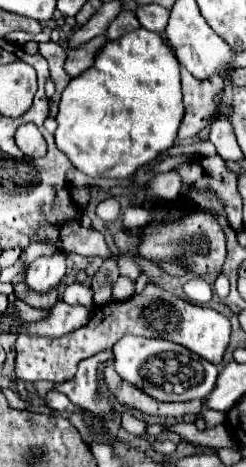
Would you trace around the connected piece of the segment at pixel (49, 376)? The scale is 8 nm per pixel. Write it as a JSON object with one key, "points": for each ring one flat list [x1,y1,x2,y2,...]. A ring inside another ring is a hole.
{"points":[[148,282,146,288,140,294,130,296,128,300,122,302,108,302,104,306,96,306,88,324,58,336,32,336,32,334,20,334,16,340,16,375,17,391,21,398,30,403,27,395,26,380,50,380,50,382,68,382,74,378,78,364,84,358,94,356,100,350,112,348,122,336,132,334,132,336,142,336,142,338,162,338,176,342,180,346,186,346,188,350,196,352,204,360,212,364,220,364,222,356,228,348,230,342,230,322,224,314,212,310,212,308,202,308,198,304,192,304,188,300,178,298,176,294,160,288,154,282]]}

